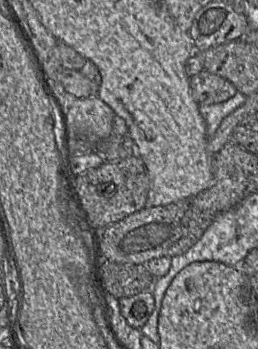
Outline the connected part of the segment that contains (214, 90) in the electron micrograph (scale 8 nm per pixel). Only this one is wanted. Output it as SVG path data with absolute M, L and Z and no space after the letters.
M205 70L190 77L190 88L198 104L223 103L237 93L231 82Z

